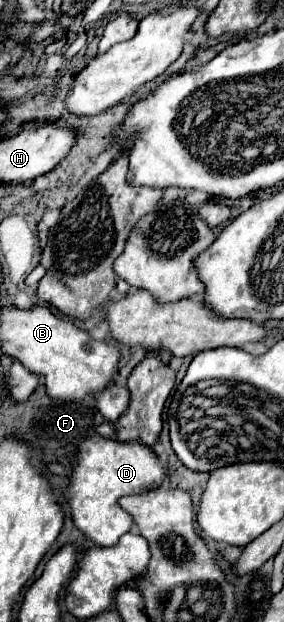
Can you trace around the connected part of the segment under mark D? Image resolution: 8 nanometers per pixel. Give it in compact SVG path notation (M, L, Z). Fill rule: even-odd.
M103 436L83 440L77 448L75 462L71 464L69 486L65 490L75 528L97 546L113 546L133 524L133 518L117 504L117 500L127 494L159 488L165 474L167 464L163 464L153 450L145 450L141 442L119 442Z

